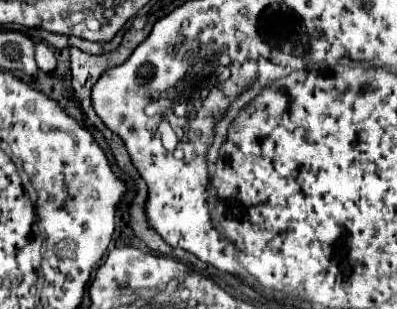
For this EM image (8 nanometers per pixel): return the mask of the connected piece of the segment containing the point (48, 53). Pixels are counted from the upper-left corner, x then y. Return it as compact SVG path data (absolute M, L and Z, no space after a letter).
M46 42L36 44L36 64L44 72L52 72L56 68L56 56Z

